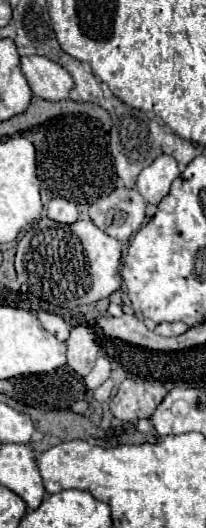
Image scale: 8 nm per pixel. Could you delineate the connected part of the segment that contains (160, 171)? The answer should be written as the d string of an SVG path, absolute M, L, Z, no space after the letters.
M160 155L152 165L148 165L140 175L136 189L144 197L146 203L158 205L170 191L172 181L180 175L178 163L170 155Z

